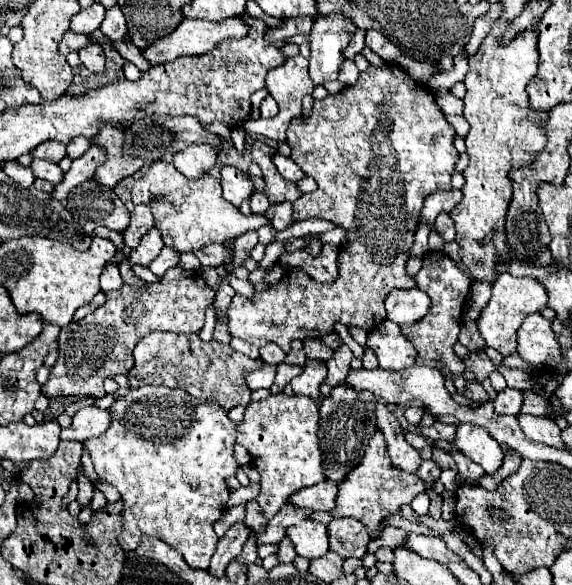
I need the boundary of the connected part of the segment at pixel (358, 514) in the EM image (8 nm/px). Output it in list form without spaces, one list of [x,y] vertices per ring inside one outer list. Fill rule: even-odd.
[[[378,432],[370,440],[360,466],[356,466],[352,474],[348,474],[346,482],[338,484],[336,506],[330,510],[330,514],[332,518],[360,520],[366,526],[370,540],[376,540],[380,538],[382,526],[386,524],[386,520],[394,514],[400,514],[400,508],[410,504],[420,492],[424,492],[424,484],[416,474],[404,474],[404,472],[392,470],[392,464],[386,454],[386,446],[384,446],[384,436]]]

